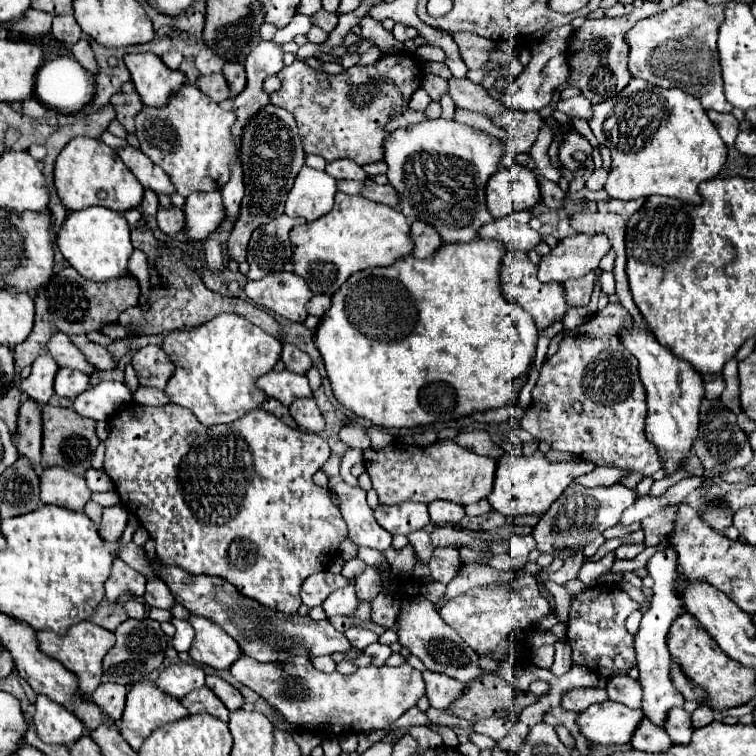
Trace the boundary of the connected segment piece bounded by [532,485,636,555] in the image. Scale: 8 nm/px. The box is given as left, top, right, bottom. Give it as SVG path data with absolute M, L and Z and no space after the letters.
M572 485L572 489L566 489L564 491L564 497L560 497L560 501L554 501L550 505L550 509L540 517L538 525L534 527L532 535L538 543L538 551L540 553L550 553L552 555L552 549L556 551L566 551L566 549L576 549L576 551L582 551L582 547L576 547L576 535L582 535L578 533L580 529L594 529L596 533L602 533L606 531L608 527L614 527L618 521L620 521L620 515L626 507L630 507L632 503L636 501L636 493L624 485L612 485L612 487L596 487L596 489L588 489L588 487L582 487L582 485Z

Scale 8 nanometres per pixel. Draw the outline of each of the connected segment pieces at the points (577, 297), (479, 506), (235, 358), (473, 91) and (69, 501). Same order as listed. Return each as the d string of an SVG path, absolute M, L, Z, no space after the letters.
M590 271L586 277L580 277L580 279L568 279L564 283L566 301L574 307L588 305L594 287L596 287L596 271Z
M482 499L482 501L478 501L478 503L466 505L464 509L466 509L466 515L468 515L468 517L480 517L480 515L490 513L490 509L492 509L492 507L488 505L488 501L486 501L486 499Z
M220 313L190 331L172 331L162 347L176 361L176 373L164 393L172 403L190 409L208 427L232 423L262 405L266 393L256 389L256 379L272 371L282 351L282 343L276 337L236 313Z
M450 79L448 81L448 89L450 89L450 95L452 99L456 101L456 105L460 109L466 109L466 111L474 111L474 113L480 113L488 119L494 119L498 115L502 115L508 107L498 99L492 99L488 95L488 91L482 87L482 85L476 85L468 79Z
M52 467L46 469L40 477L40 501L58 505L70 511L82 511L90 501L92 491L86 485L86 479L66 469Z

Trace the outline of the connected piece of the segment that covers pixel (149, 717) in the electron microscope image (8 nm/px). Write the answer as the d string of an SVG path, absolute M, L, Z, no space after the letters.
M136 683L128 691L126 709L118 721L118 729L128 745L138 751L152 731L166 723L186 719L188 711L166 693L160 693L152 683Z

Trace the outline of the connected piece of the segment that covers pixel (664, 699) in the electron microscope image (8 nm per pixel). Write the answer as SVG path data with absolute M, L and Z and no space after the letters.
M668 547L666 551L656 553L650 563L648 563L648 573L654 579L654 597L652 597L652 605L650 609L644 613L638 635L636 635L636 659L638 659L638 671L640 671L640 687L642 687L642 709L646 713L646 717L658 725L664 727L664 721L668 717L668 711L672 707L682 707L684 697L674 689L668 673L670 673L670 653L666 647L666 637L668 637L668 629L670 625L676 621L676 617L682 611L680 599L678 599L678 587L676 587L676 577L678 577L678 569L676 569L676 553L672 547Z

